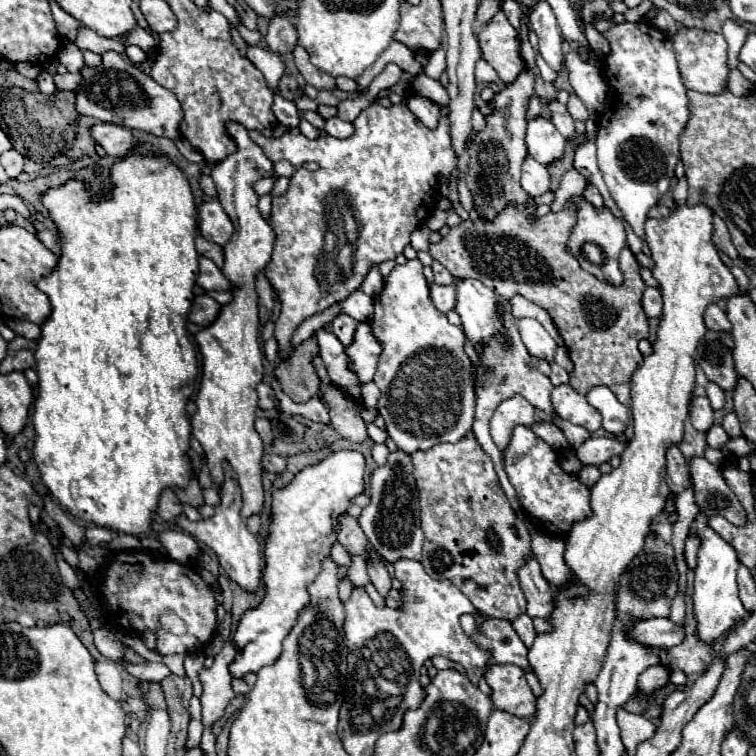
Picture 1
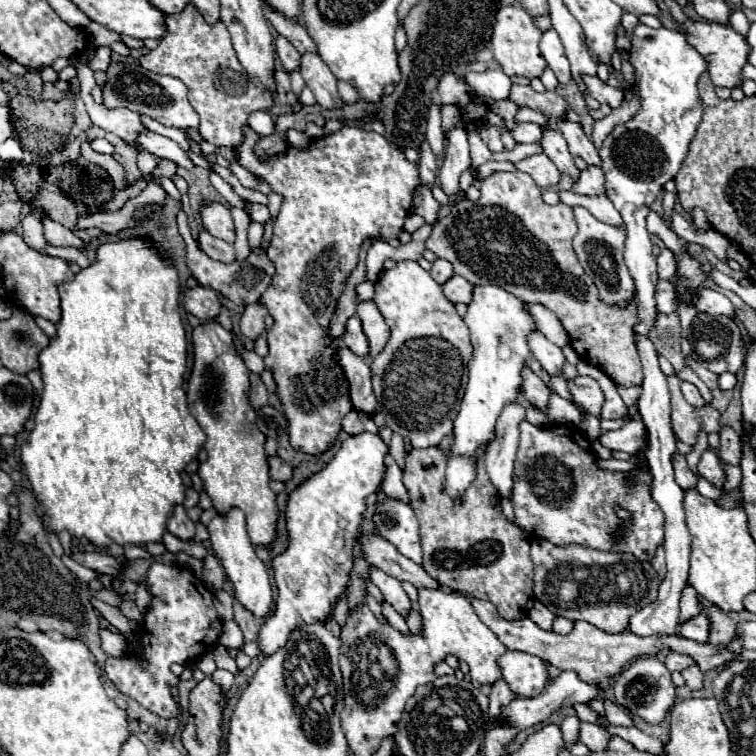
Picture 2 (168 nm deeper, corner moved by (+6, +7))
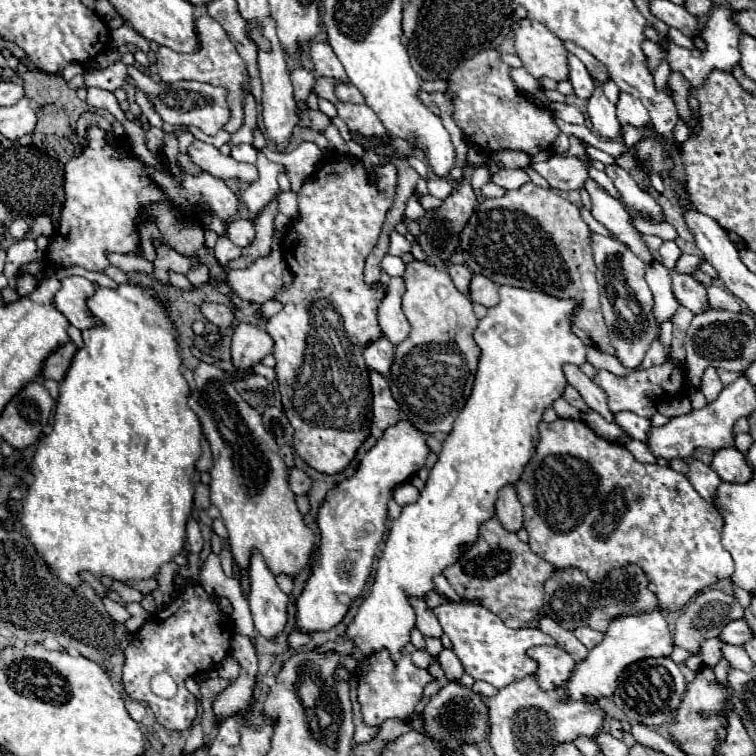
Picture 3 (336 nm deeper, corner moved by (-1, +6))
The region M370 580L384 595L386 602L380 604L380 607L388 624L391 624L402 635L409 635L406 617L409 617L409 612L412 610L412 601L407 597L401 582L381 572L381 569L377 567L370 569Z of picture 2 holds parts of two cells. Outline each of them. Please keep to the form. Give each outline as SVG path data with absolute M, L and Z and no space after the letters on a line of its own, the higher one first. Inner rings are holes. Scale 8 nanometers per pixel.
M372 567L370 569L370 580L383 593L386 603L391 604L403 618L409 617L412 610L412 601L407 597L403 590L401 582L393 579L387 573L381 572L381 569Z
M384 602L380 604L380 607L382 607L383 616L386 617L388 624L391 624L402 635L410 634L406 618L403 618L391 604Z

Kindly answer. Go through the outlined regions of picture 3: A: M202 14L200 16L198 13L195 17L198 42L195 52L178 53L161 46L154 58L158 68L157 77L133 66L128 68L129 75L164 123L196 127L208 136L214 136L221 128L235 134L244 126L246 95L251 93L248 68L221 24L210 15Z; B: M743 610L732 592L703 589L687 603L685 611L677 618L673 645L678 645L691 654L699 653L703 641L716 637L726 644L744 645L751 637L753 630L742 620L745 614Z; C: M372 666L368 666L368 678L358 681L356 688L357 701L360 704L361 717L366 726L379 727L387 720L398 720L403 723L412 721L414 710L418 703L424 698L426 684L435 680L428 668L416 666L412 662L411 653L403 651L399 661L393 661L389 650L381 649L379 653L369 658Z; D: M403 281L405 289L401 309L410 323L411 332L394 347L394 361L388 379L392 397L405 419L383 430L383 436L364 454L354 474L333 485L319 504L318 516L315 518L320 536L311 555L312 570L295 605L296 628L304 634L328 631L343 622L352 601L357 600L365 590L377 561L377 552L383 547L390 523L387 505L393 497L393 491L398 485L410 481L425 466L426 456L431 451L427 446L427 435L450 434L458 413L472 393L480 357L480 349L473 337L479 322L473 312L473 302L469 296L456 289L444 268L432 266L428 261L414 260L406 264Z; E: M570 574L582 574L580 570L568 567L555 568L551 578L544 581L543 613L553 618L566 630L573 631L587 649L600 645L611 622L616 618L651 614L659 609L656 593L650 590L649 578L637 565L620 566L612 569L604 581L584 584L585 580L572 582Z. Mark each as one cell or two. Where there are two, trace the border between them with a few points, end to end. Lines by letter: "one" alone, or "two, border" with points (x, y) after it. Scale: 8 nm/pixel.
A: two, border (157, 76), (164, 81), (196, 80), (221, 87), (225, 91), (228, 109), (223, 128)
B: two, border (741, 619), (731, 619), (717, 636)
C: one
D: two, border (405, 419), (416, 427), (426, 435)
E: two, border (572, 630), (581, 625), (587, 625), (604, 633)

